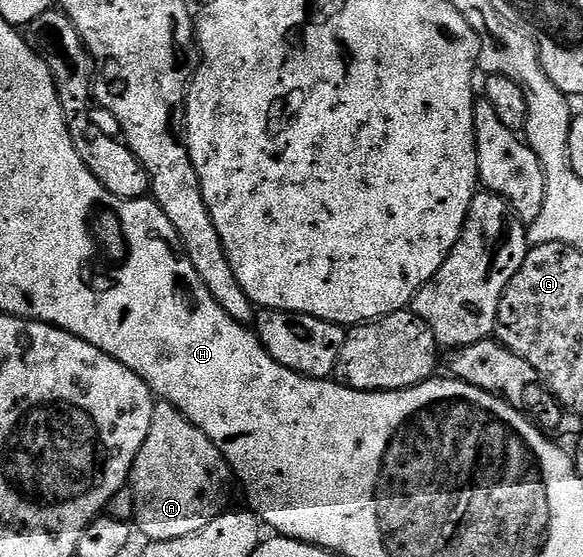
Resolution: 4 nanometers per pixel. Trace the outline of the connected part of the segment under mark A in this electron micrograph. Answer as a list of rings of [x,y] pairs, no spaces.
[[[156,403],[153,410],[153,422],[149,426],[149,434],[137,454],[131,467],[129,486],[135,499],[134,527],[148,541],[168,540],[169,538],[185,538],[185,534],[197,534],[204,526],[209,526],[213,518],[217,518],[228,507],[227,495],[233,488],[233,473],[227,459],[193,426],[193,422],[185,419],[174,406]]]

